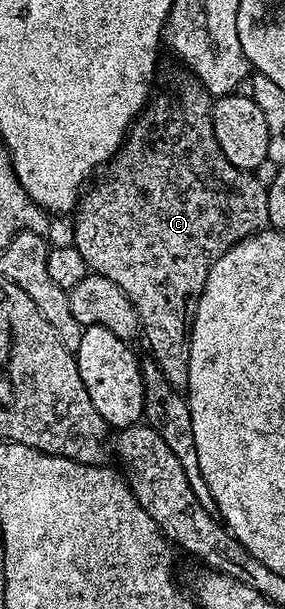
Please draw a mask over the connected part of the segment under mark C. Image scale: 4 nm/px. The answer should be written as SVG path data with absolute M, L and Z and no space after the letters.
M199 82L191 83L178 85L176 92L170 93L169 96L158 97L159 95L157 95L145 107L144 111L136 117L136 122L129 128L120 151L112 157L110 163L107 165L106 171L108 171L108 177L105 180L97 179L81 195L74 209L76 225L72 228L71 240L71 243L78 250L78 254L82 254L82 258L88 263L89 269L95 275L110 278L110 282L118 285L126 294L129 302L136 307L140 315L140 327L143 339L148 339L148 344L152 347L151 359L162 370L166 382L170 382L170 386L177 390L187 389L188 386L192 327L194 326L196 311L198 310L198 302L204 293L206 278L210 274L214 262L218 262L218 258L222 258L222 254L226 254L226 250L230 250L238 242L242 242L248 236L255 236L257 232L265 231L269 227L268 189L262 186L262 182L258 182L256 175L249 171L249 169L234 166L226 158L226 154L222 154L222 146L218 146L218 138L214 138L214 126L212 125L213 97L209 96L208 91Z

